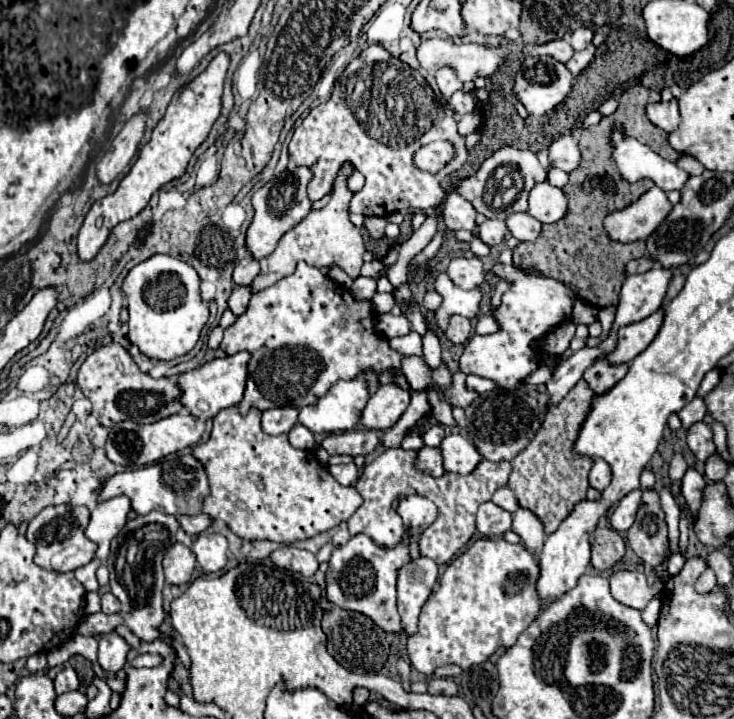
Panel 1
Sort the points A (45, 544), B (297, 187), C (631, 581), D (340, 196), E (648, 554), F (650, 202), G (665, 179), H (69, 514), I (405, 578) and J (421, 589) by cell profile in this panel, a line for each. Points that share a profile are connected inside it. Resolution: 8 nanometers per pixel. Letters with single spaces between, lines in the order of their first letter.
A H
B
C
D
E
F
G
I J

